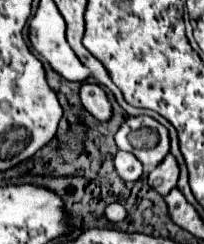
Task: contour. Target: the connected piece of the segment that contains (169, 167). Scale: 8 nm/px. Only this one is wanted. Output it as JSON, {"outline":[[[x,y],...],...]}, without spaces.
{"outline":[[[168,155],[156,169],[152,169],[148,173],[148,183],[150,187],[154,187],[160,195],[170,193],[176,183],[178,183],[178,175],[180,175],[180,167],[174,159],[174,155]]]}

